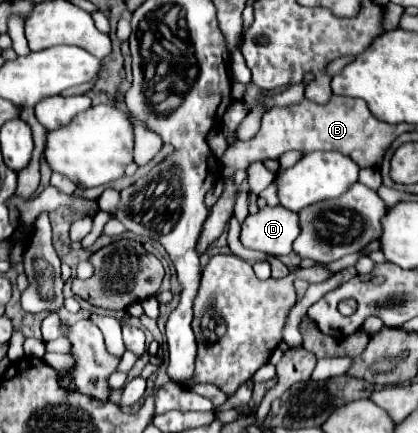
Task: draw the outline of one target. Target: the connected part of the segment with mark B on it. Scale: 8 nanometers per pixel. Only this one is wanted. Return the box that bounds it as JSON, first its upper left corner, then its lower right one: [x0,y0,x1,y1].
[219,95,401,177]

